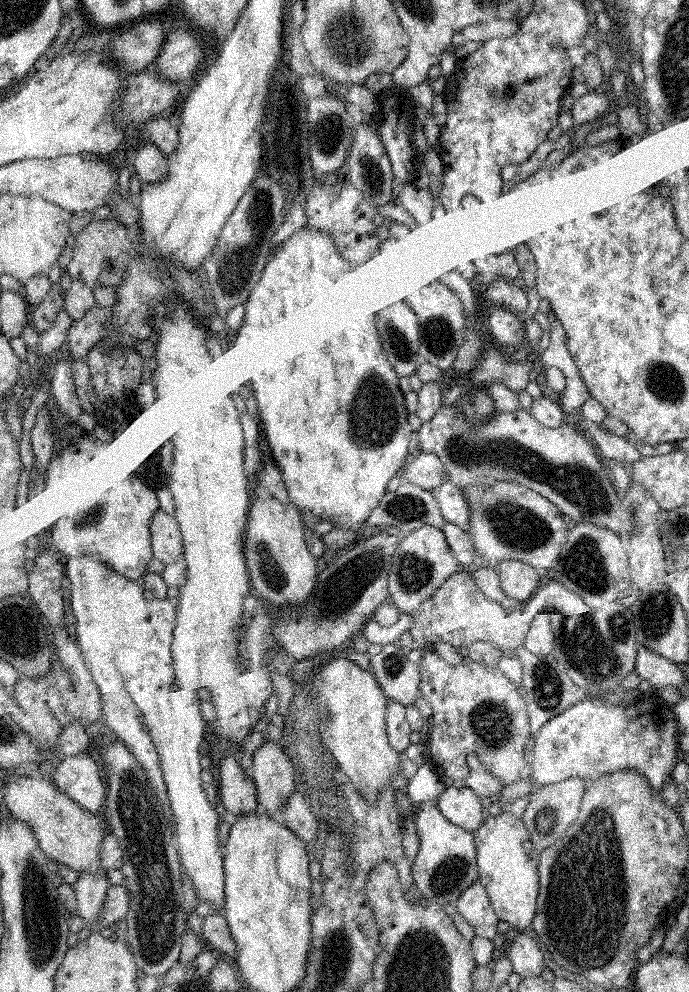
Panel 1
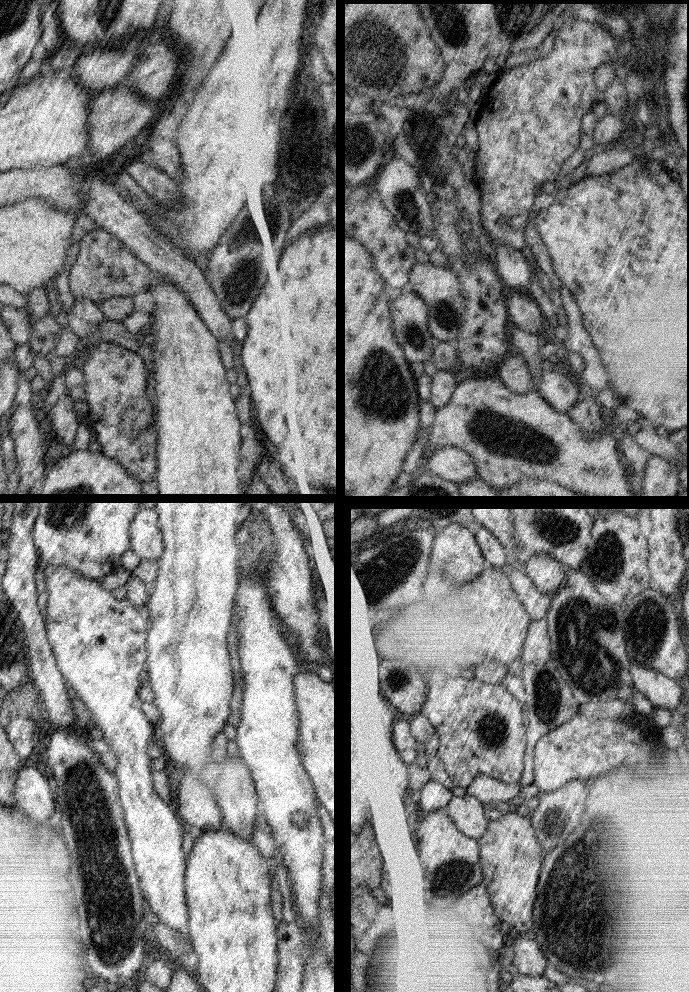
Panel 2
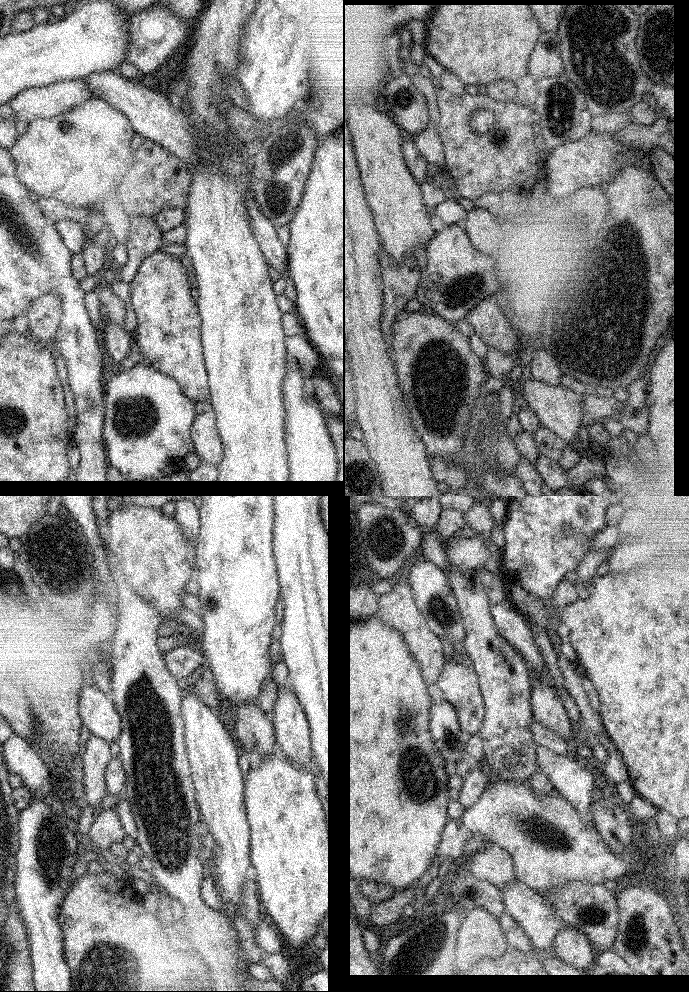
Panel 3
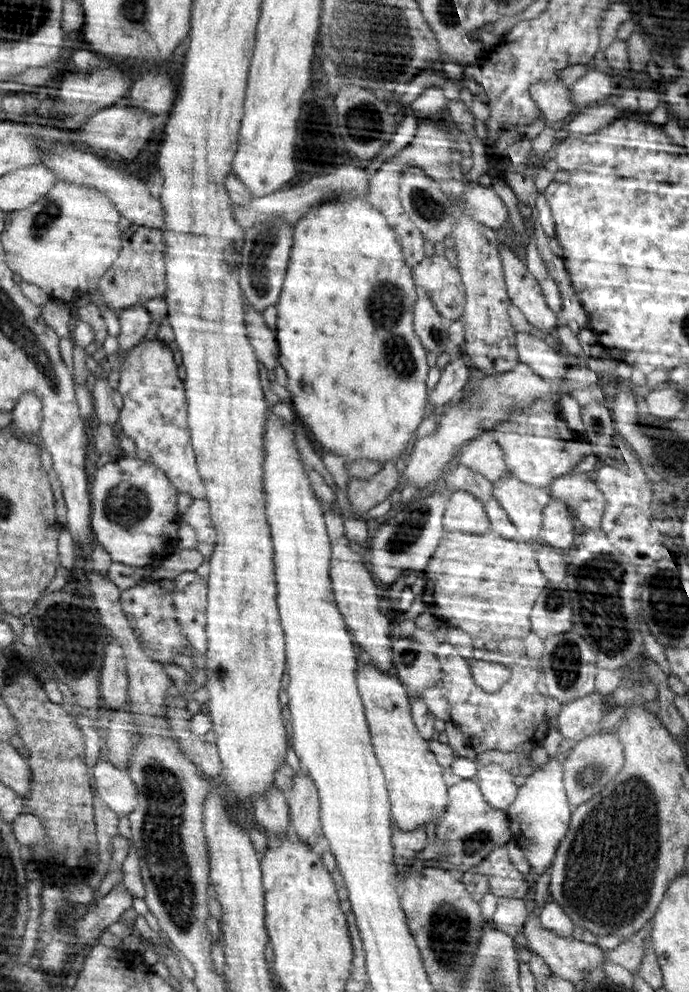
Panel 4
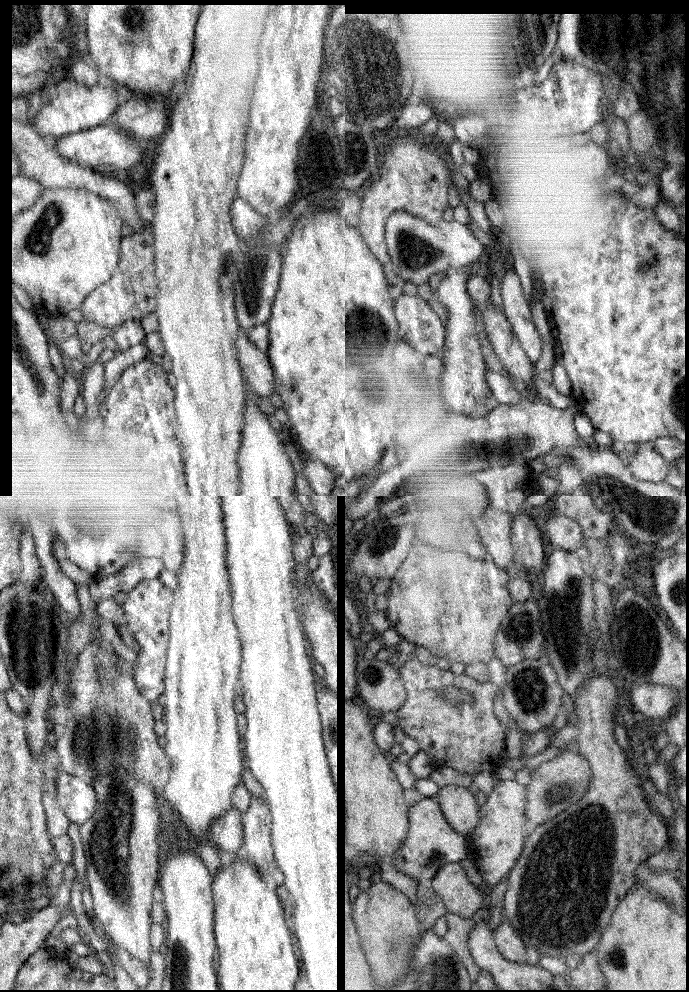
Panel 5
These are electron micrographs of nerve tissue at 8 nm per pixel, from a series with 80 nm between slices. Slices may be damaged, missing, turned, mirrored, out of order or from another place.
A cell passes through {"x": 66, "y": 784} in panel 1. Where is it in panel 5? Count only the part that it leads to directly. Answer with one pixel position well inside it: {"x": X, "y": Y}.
{"x": 78, "y": 801}

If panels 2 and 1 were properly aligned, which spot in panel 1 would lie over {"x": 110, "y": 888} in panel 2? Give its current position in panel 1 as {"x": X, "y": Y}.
{"x": 154, "y": 883}

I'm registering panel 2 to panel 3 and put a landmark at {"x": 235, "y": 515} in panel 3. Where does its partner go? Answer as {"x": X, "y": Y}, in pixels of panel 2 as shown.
{"x": 189, "y": 602}

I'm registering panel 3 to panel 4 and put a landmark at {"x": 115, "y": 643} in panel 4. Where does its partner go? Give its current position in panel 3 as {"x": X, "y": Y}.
{"x": 107, "y": 573}

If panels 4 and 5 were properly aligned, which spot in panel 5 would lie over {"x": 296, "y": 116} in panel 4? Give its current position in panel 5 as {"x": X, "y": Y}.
{"x": 297, "y": 136}

